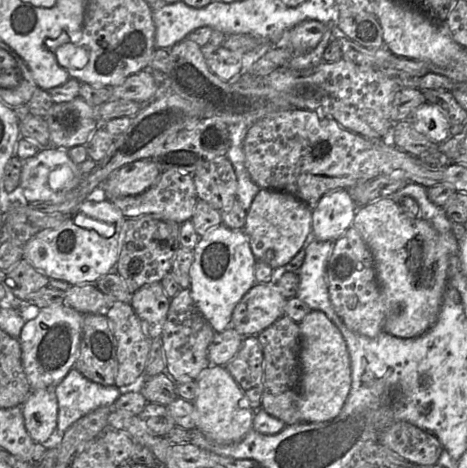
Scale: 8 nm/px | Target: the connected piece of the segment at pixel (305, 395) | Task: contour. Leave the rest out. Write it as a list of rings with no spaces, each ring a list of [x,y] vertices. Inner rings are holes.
[[[311,310],[299,323],[299,410],[301,422],[325,422],[338,416],[351,389],[351,365],[346,342],[338,327],[319,310]]]

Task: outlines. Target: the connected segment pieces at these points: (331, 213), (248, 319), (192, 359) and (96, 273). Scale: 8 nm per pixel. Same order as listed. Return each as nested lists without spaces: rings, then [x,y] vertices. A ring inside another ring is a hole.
[[[347,189],[326,193],[312,208],[314,239],[332,242],[339,239],[352,226],[358,208]]]
[[[275,282],[255,283],[234,308],[230,327],[242,336],[257,336],[284,315],[287,300]]]
[[[189,288],[181,289],[170,301],[166,322],[163,327],[162,341],[166,357],[165,373],[176,384],[197,381],[201,372],[211,363],[208,359],[208,347],[216,332],[196,306]]]
[[[98,187],[79,205],[74,216],[56,228],[40,231],[27,241],[23,246],[23,259],[49,279],[62,280],[70,285],[95,284],[99,278],[109,273],[119,259],[125,220],[126,217],[106,199],[106,194]]]

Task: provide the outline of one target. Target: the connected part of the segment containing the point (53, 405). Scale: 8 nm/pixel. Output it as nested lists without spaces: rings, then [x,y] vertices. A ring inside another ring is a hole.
[[[54,389],[32,390],[22,404],[24,425],[34,442],[45,443],[56,431],[58,401]]]

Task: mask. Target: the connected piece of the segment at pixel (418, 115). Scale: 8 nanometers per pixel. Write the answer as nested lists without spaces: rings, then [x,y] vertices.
[[[421,104],[410,118],[414,128],[434,143],[443,143],[451,137],[449,122],[434,104]]]

